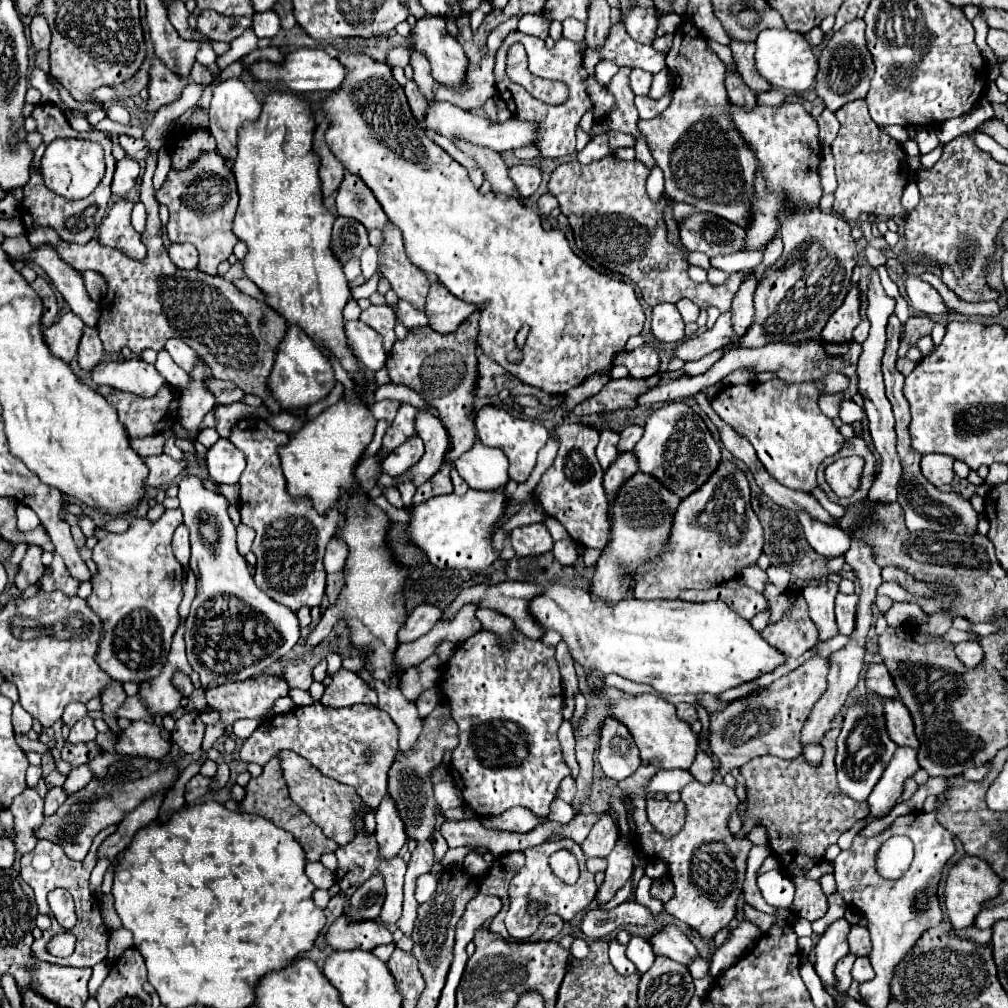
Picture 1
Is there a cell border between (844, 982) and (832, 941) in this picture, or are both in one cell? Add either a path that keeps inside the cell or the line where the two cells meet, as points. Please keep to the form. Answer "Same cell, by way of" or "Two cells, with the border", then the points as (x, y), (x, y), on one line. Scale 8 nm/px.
Two cells, with the border (837, 989), (836, 964), (840, 958), (849, 953)

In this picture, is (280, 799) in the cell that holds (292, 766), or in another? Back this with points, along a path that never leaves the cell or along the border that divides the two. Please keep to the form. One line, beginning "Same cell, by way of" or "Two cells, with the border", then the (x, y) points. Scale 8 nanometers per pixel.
Two cells, with the border (277, 757), (279, 757), (282, 772), (288, 785), (290, 798), (312, 818), (328, 838), (335, 840), (339, 845)

